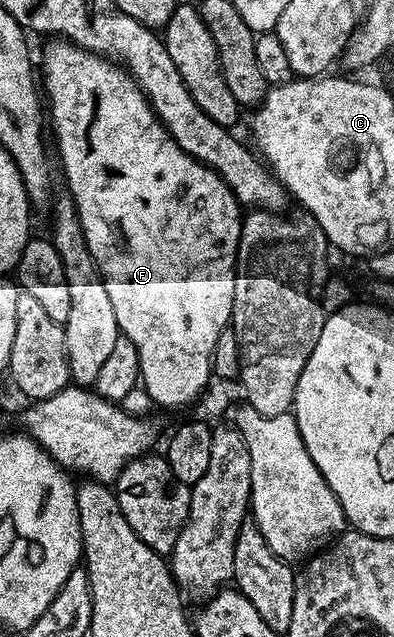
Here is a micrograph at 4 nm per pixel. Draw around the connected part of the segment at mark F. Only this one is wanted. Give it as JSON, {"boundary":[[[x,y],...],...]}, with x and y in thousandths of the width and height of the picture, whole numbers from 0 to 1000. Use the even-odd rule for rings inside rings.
{"boundary":[[[135,58],[122,63],[124,68],[104,80],[104,99],[99,93],[99,118],[114,122],[114,137],[109,130],[109,149],[119,157],[119,181],[135,185],[135,199],[129,193],[129,206],[145,210],[145,234],[155,240],[155,259],[165,265],[165,278],[175,290],[173,308],[185,314],[185,319],[195,325],[195,339],[206,349],[206,358],[211,359],[211,372],[221,378],[221,391],[231,397],[231,403],[246,411],[246,421],[251,429],[266,436],[266,446],[272,447],[272,466],[282,466],[282,479],[292,485],[292,504],[297,505],[297,518],[305,524],[317,526],[332,535],[332,542],[343,542],[343,548],[353,554],[353,579],[358,581],[355,600],[363,603],[368,614],[388,625],[391,634],[401,641],[409,639],[470,639],[477,633],[490,633],[510,619],[520,614],[520,606],[528,604],[530,595],[541,589],[541,549],[546,548],[546,535],[556,535],[556,523],[574,518],[584,512],[591,499],[591,468],[596,466],[596,435],[602,433],[602,392],[607,391],[607,372],[612,370],[612,345],[614,345],[614,320],[594,316],[591,300],[579,290],[571,289],[571,281],[551,270],[538,268],[523,256],[510,256],[490,243],[464,240],[464,234],[454,234],[454,228],[442,221],[424,209],[424,203],[398,187],[398,179],[388,176],[388,166],[378,163],[378,155],[363,144],[358,144],[358,135],[340,126],[338,119],[317,110],[302,99],[289,99],[284,93],[246,86],[236,80],[216,80],[206,74],[190,72],[190,69],[173,66],[152,58]],[[584,319],[581,331],[591,339],[579,344],[571,338],[551,338],[543,344],[528,344],[520,339],[520,330],[528,325],[543,325],[546,330],[561,331],[571,323]]]}

